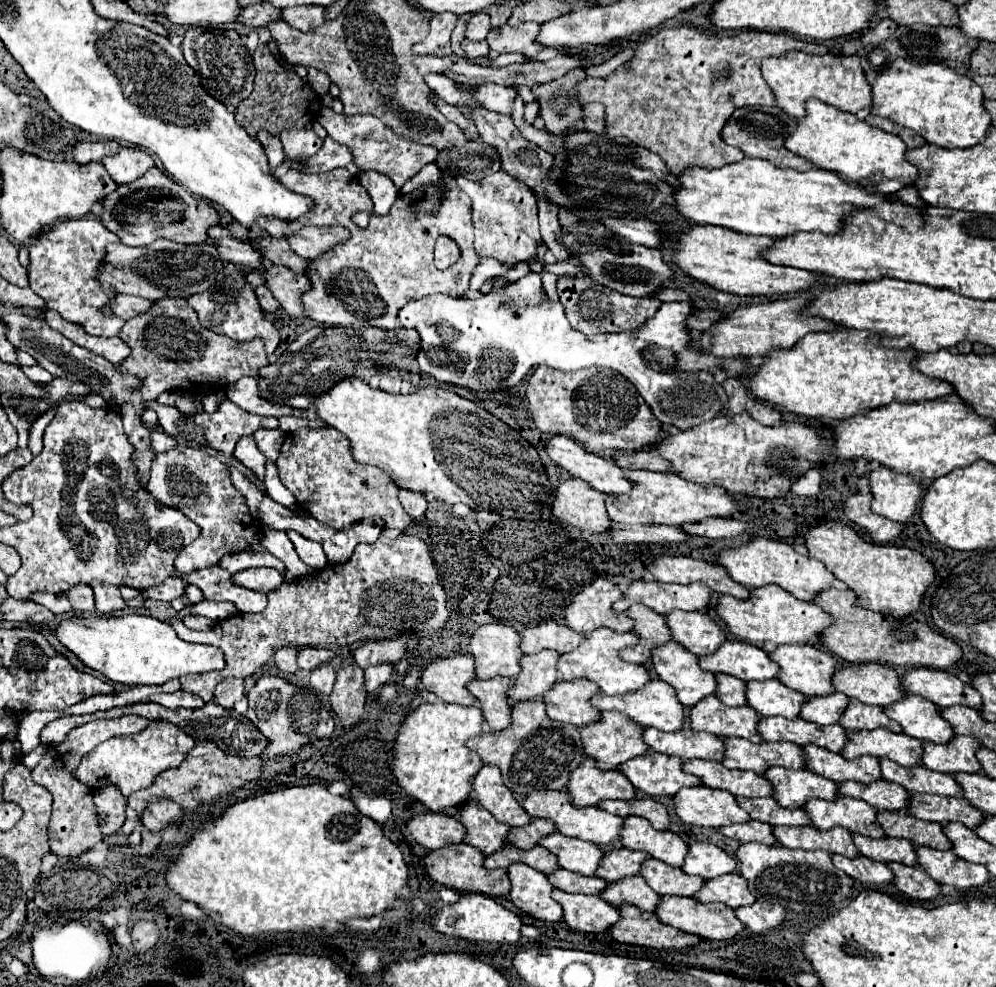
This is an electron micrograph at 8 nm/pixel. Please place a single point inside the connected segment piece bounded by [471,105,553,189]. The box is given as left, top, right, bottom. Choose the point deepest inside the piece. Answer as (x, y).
(525, 161)

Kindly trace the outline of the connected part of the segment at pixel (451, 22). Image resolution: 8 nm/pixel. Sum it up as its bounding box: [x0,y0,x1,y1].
[413,13,457,55]

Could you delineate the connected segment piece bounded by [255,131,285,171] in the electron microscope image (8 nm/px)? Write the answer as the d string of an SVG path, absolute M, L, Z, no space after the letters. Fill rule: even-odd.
M259 131L259 133L255 135L255 139L265 147L265 155L267 155L267 159L269 159L269 167L271 167L271 171L275 171L275 167L285 161L285 153L281 151L281 141L279 141L279 137L269 135L267 131Z

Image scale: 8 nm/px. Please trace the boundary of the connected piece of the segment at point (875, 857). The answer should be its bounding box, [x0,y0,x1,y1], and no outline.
[853,835,917,865]

